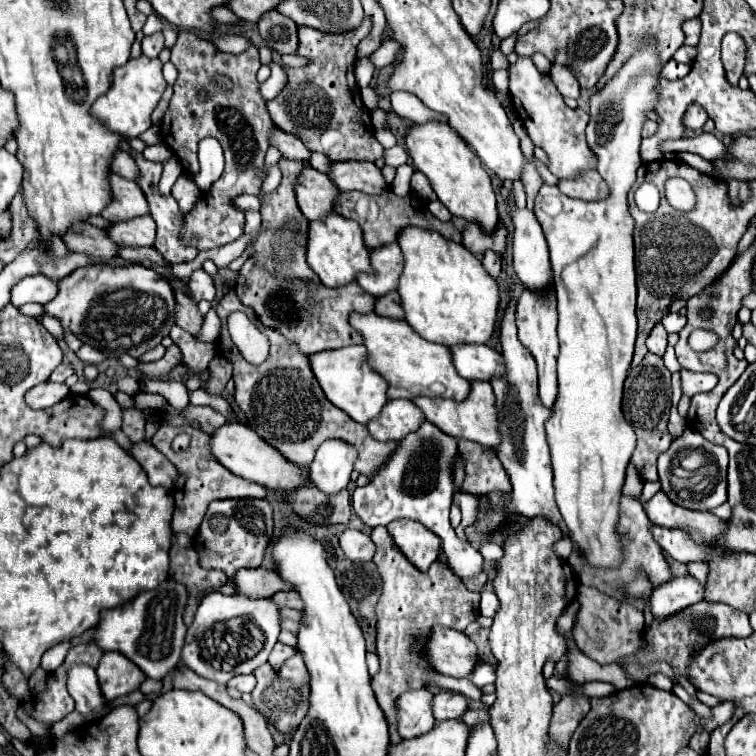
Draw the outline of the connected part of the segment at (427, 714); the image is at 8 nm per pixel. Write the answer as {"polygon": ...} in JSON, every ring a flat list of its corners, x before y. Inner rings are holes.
{"polygon":[[423,688,415,692,405,692,401,700,397,702,399,710,399,734,403,738,417,738,433,730,435,716,431,710,433,692]]}

